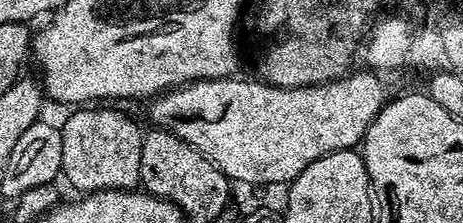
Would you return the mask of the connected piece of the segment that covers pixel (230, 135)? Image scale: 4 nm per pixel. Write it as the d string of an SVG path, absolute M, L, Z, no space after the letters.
M372 69L353 70L351 73L335 79L329 83L319 83L318 85L310 85L309 87L275 87L273 83L266 83L252 79L240 79L241 77L229 77L227 79L199 79L197 83L186 83L183 87L177 87L170 91L165 91L159 97L153 98L152 103L152 119L153 124L159 125L161 128L167 129L173 135L178 136L182 141L186 141L194 149L198 149L203 153L214 166L224 174L233 184L236 183L284 183L290 185L298 177L298 173L302 173L302 169L306 169L306 165L310 165L314 161L318 161L318 157L326 157L335 151L351 151L363 140L364 135L368 131L368 126L374 121L374 117L390 98L390 92L384 88L384 83L379 74Z

